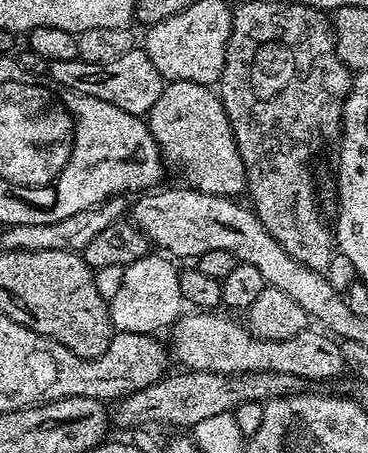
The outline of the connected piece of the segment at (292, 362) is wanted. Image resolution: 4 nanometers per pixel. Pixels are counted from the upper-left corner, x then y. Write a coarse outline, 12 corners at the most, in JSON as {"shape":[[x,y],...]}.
{"shape":[[210,309],[169,332],[187,371],[271,371],[299,381],[344,371],[339,340],[307,329],[284,341]]}

